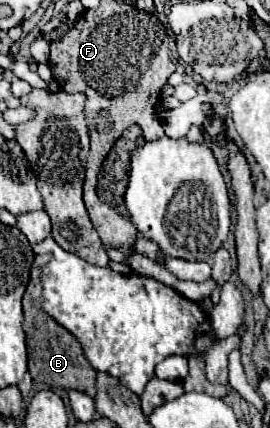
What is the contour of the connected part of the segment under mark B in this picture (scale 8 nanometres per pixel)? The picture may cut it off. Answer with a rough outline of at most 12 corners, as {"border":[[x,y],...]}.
{"border":[[35,255],[23,294],[29,374],[51,388],[95,396],[79,342],[41,306]]}

